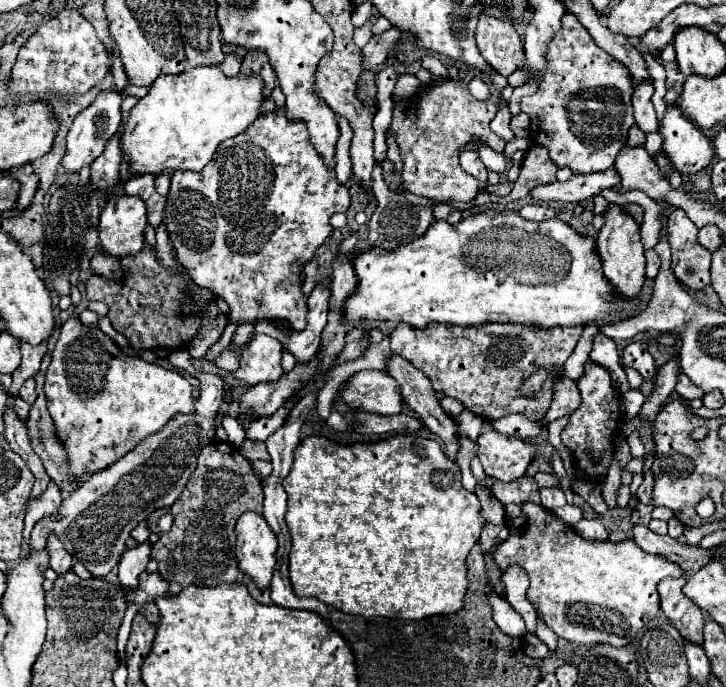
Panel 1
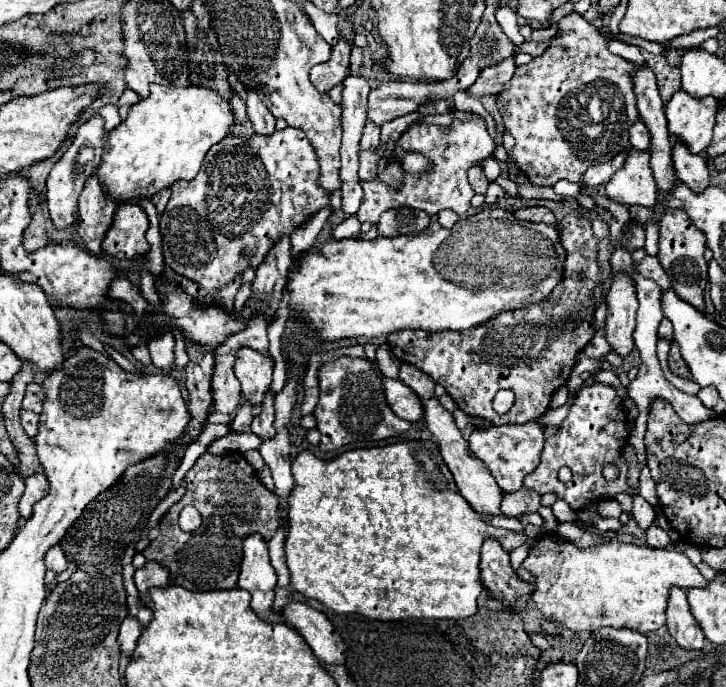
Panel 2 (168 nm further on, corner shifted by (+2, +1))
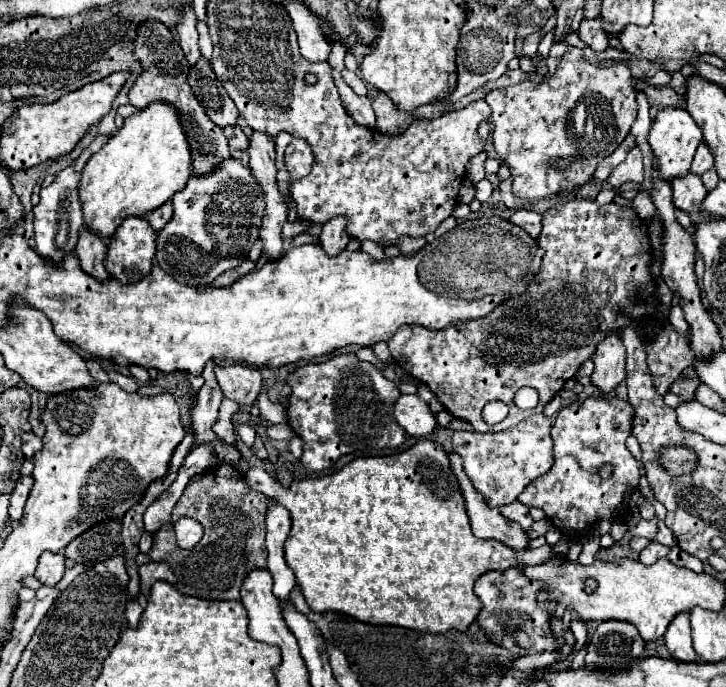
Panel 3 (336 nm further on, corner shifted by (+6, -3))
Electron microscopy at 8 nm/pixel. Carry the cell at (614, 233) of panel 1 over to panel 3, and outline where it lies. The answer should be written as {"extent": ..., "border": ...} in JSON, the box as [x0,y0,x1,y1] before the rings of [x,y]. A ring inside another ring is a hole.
{"extent":[590,334,626,394],"border":[[[608,334],[600,344],[596,354],[592,356],[594,362],[594,372],[590,376],[590,382],[602,392],[602,394],[610,394],[614,392],[626,378],[624,372],[624,358],[626,358],[626,350],[624,344],[620,340],[620,336],[616,334]]]}

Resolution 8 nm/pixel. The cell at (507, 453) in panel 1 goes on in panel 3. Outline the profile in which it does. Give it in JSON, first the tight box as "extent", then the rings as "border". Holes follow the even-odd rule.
{"extent":[452,414,552,506],"border":[[[534,414],[522,424],[506,432],[454,432],[452,448],[464,462],[464,472],[474,488],[488,500],[488,506],[504,506],[518,498],[518,494],[536,478],[544,476],[552,464],[552,420],[544,414]]]}

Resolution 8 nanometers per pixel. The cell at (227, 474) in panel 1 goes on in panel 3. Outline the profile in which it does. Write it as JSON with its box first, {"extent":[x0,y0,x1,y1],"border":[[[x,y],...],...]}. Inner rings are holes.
{"extent":[150,462,268,600],"border":[[[222,462],[218,468],[210,468],[200,480],[190,480],[172,510],[172,520],[190,516],[202,524],[202,542],[190,552],[182,550],[176,544],[172,522],[168,522],[154,534],[150,558],[154,562],[170,564],[178,578],[176,590],[186,596],[204,600],[240,600],[240,588],[248,572],[254,568],[266,568],[266,508],[268,498],[252,490],[238,470]]]}

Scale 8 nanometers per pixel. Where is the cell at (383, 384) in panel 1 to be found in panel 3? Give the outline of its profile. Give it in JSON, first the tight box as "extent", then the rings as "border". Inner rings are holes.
{"extent":[394,394,436,438],"border":[[[402,394],[394,404],[394,416],[410,436],[422,438],[436,430],[436,418],[430,412],[430,406],[420,396]]]}

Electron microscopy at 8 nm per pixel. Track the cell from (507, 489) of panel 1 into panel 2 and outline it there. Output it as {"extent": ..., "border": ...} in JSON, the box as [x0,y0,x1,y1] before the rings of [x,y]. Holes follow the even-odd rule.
{"extent":[502,488,542,516],"border":[[[520,488],[516,492],[508,492],[502,498],[502,512],[506,516],[520,516],[526,512],[538,512],[542,496],[538,492],[530,492],[526,488]]]}

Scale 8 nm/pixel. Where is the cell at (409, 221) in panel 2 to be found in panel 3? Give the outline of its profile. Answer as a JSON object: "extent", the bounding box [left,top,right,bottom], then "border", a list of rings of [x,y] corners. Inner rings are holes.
{"extent":[398,238,426,256],"border":[[[400,238],[398,250],[400,250],[404,256],[414,256],[414,252],[418,252],[424,244],[426,244],[424,238]]]}

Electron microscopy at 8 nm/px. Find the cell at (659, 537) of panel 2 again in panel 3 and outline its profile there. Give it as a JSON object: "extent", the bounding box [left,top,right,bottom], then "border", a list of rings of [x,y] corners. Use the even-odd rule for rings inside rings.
{"extent":[640,542,668,564],"border":[[[652,542],[650,546],[646,546],[642,552],[640,552],[640,562],[642,564],[654,564],[656,560],[660,560],[660,558],[664,558],[666,554],[668,554],[668,546],[662,546],[662,544],[658,544],[658,542]]]}

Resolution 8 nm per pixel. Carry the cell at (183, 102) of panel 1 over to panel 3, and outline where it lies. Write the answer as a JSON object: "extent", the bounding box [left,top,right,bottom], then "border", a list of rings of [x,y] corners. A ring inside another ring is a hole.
{"extent":[78,102,192,238],"border":[[[162,102],[150,104],[146,110],[140,110],[138,114],[126,118],[124,126],[86,162],[78,188],[84,226],[102,238],[112,238],[124,218],[146,216],[154,208],[160,208],[164,202],[172,200],[172,196],[188,184],[190,172],[192,172],[190,148],[176,108]]]}

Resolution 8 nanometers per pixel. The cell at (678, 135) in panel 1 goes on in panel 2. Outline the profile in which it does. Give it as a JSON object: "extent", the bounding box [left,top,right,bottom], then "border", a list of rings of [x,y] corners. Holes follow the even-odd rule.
{"extent":[672,140,710,192],"border":[[[674,140],[672,164],[676,178],[682,180],[692,192],[702,192],[708,186],[710,174],[708,174],[706,158],[700,154],[692,154],[690,148],[682,144],[682,140]]]}

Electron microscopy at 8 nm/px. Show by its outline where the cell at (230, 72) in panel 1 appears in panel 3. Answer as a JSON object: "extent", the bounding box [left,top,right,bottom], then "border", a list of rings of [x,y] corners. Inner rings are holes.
{"extent":[224,126,248,152],"border":[[[228,126],[228,128],[224,128],[224,134],[228,136],[230,148],[240,150],[240,152],[246,152],[246,148],[248,148],[248,138],[246,138],[246,134],[240,130],[240,126]]]}

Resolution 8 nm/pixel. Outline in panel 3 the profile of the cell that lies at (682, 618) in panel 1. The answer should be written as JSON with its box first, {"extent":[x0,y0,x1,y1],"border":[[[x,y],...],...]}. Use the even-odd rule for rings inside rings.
{"extent":[664,614,698,662],"border":[[[678,614],[672,620],[672,624],[668,626],[668,630],[664,634],[664,644],[674,660],[680,660],[680,662],[696,662],[698,660],[698,656],[692,648],[688,614]]]}

